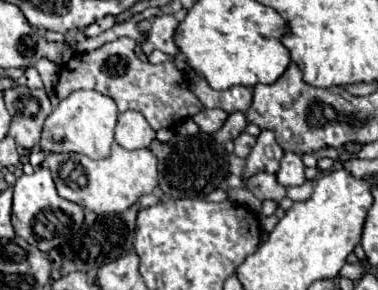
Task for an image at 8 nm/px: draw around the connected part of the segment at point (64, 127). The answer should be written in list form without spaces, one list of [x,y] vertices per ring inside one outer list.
[[[77,90],[69,94],[65,100],[61,100],[59,106],[47,116],[39,148],[45,154],[79,152],[93,160],[107,158],[113,144],[113,130],[117,124],[117,116],[119,116],[117,106],[109,96],[103,96],[95,90]]]

